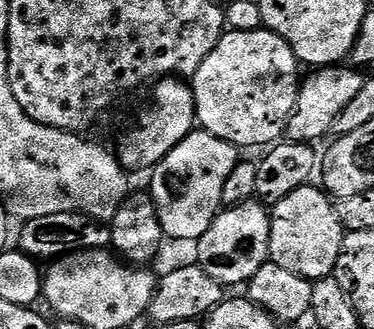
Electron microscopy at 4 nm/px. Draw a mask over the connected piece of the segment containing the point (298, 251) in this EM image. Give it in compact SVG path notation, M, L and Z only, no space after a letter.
M309 184L290 192L290 196L271 207L270 213L268 256L274 264L290 272L298 272L298 276L311 283L335 275L346 231L338 220L333 199L319 185Z

